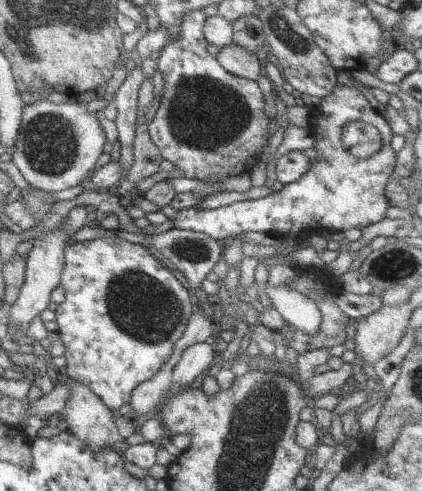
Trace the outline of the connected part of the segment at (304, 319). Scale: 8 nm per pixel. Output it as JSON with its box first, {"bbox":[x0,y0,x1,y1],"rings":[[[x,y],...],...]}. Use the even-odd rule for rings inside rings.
{"bbox":[264,283,320,336],"rings":[[[266,283],[264,292],[285,323],[307,336],[313,336],[317,332],[320,312],[309,298],[287,288],[284,283],[277,287],[269,287]]]}

